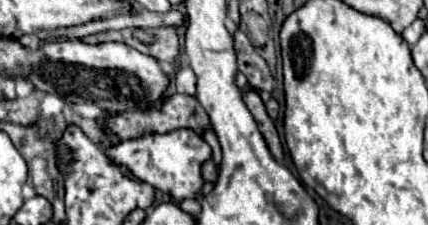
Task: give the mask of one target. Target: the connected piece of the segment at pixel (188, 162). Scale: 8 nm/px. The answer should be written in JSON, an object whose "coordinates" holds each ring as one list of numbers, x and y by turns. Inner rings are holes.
{"coordinates":[[176,129,166,135,144,135,140,139,132,141,120,141,118,145,110,145,106,149,106,157,132,171,134,177,138,177,144,183,150,183,152,187,168,193,174,197,176,203,180,203,186,197,196,197,200,187,204,185,200,177,200,165,212,155,210,145,196,135,192,129]]}

